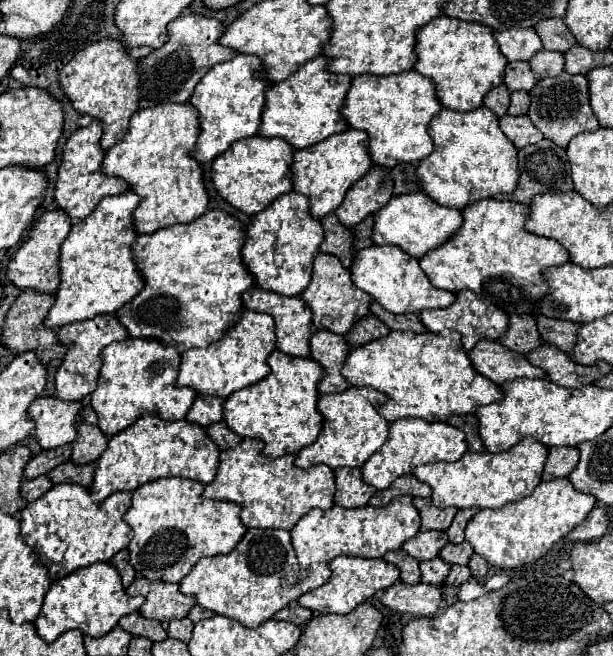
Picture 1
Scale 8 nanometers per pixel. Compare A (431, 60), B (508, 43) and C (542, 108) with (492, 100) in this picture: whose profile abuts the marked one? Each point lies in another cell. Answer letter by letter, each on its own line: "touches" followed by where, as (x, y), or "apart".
A: touches (489, 91)
B: apart
C: apart

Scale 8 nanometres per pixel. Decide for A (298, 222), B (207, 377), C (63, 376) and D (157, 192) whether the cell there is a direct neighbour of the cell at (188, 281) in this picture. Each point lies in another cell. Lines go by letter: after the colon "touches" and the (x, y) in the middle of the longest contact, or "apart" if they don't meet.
A: touches (241, 258)
B: touches (218, 339)
C: touches (121, 325)
D: touches (172, 225)

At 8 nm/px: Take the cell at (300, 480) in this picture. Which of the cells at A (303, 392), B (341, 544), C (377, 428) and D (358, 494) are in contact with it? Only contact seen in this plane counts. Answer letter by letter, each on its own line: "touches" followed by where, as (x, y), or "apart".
A: touches (263, 448)
B: touches (310, 511)
C: touches (311, 466)
D: touches (334, 486)

